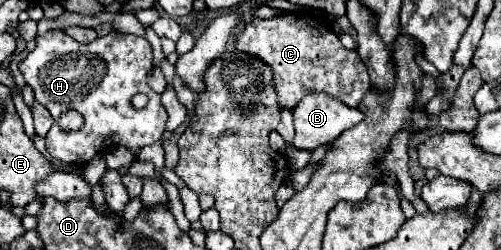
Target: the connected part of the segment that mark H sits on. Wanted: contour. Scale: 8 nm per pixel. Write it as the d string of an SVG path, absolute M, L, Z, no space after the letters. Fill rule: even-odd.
M53 29L35 37L35 49L19 63L25 83L33 89L35 101L41 103L57 121L61 113L73 109L85 119L79 131L65 131L53 125L47 133L47 149L53 159L63 165L85 165L109 147L121 145L135 157L141 147L157 143L165 133L167 111L161 97L147 85L147 73L153 69L153 51L147 39L112 30L93 43L77 43L63 29ZM135 93L149 95L145 109L135 109L131 97Z

